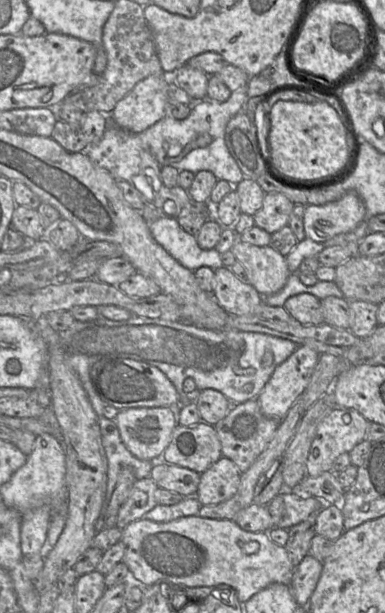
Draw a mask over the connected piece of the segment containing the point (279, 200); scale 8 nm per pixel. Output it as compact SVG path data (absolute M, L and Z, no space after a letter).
M265 193L261 209L254 215L255 225L272 235L288 225L294 207L282 193Z

